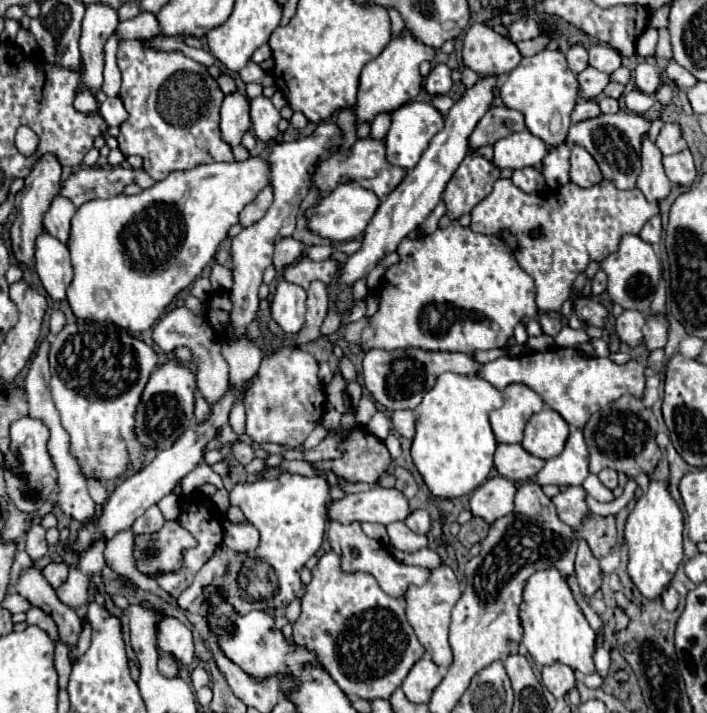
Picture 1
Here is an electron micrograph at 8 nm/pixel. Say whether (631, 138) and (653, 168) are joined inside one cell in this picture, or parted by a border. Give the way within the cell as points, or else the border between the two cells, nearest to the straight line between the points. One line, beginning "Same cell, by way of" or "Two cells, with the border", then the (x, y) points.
Two cells, with the border (636, 188), (637, 179), (639, 178), (639, 175), (642, 171), (641, 139), (643, 138), (643, 135), (645, 135), (645, 133), (648, 133)

